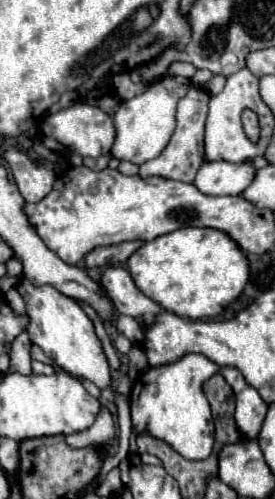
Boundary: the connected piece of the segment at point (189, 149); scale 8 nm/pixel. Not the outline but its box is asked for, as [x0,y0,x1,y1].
[140,87,208,183]

